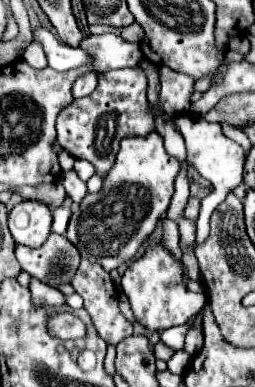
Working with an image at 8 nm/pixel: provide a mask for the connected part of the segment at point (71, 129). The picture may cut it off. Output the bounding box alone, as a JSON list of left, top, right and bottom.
[56,66,154,176]

